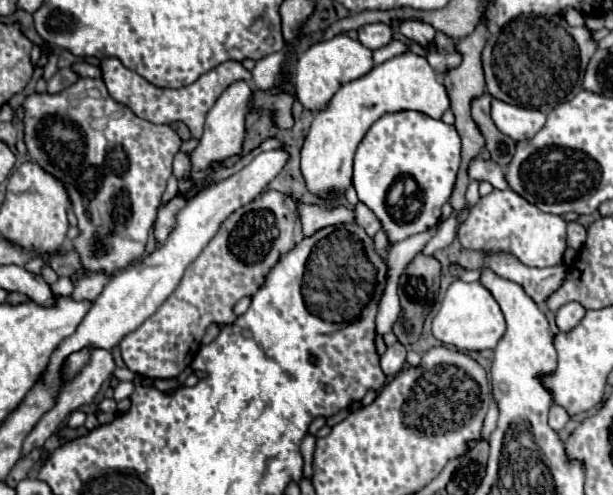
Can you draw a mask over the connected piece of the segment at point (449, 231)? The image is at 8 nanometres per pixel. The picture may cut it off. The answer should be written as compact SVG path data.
M452 213L452 215L440 225L438 233L426 243L426 247L422 249L422 253L424 253L424 255L432 255L434 251L448 247L448 245L454 241L454 237L456 237L456 223L458 223L458 213Z

